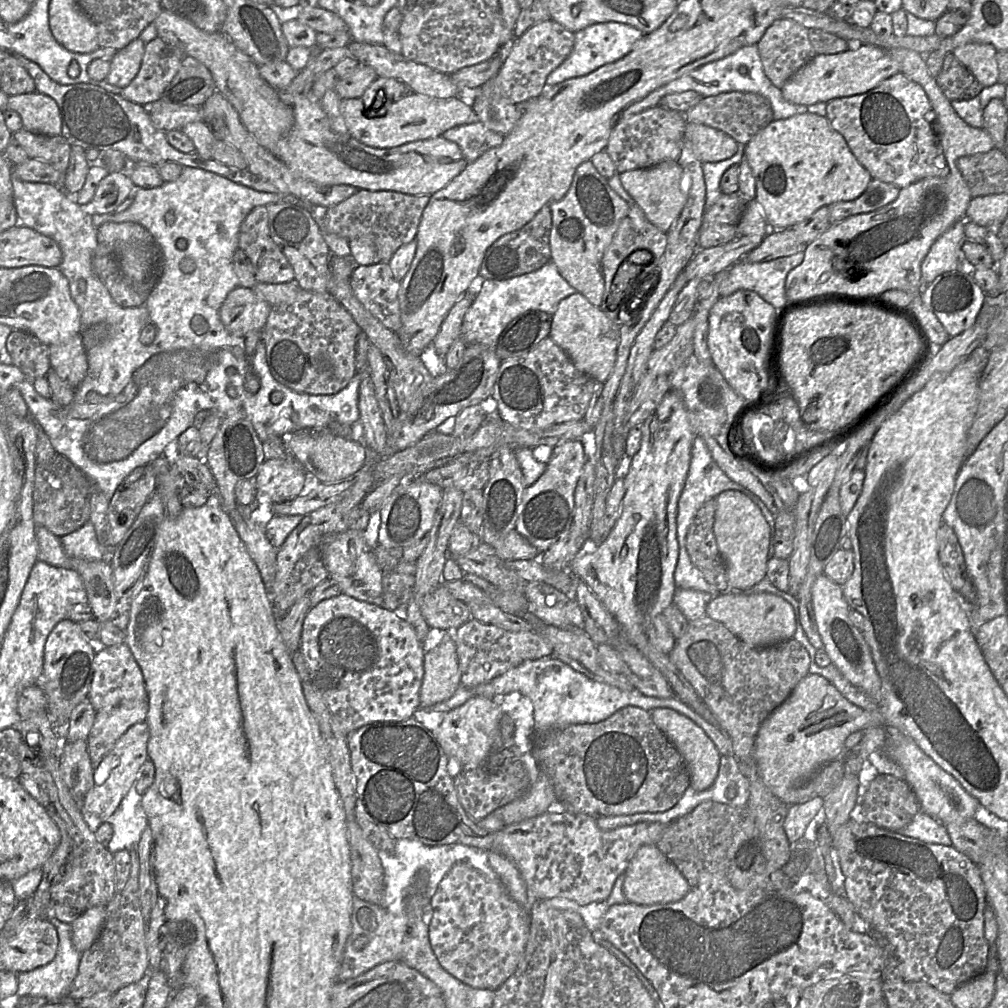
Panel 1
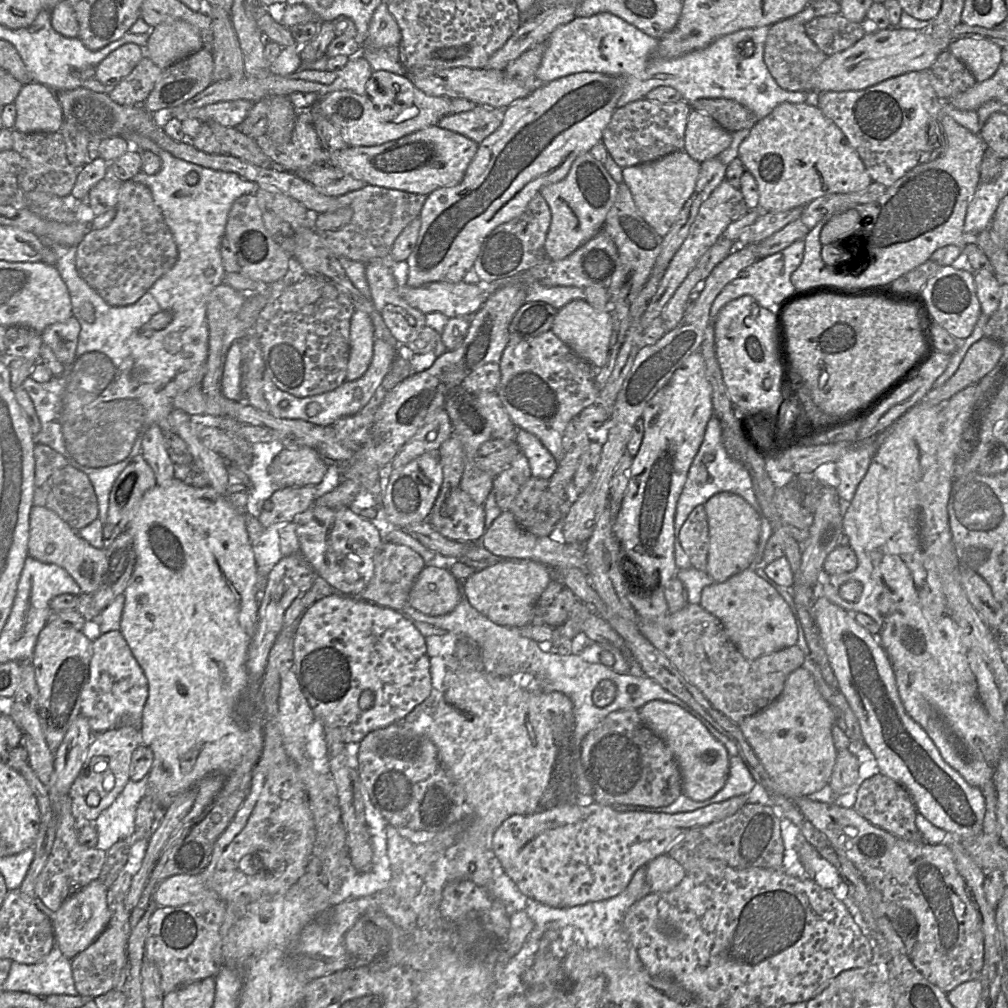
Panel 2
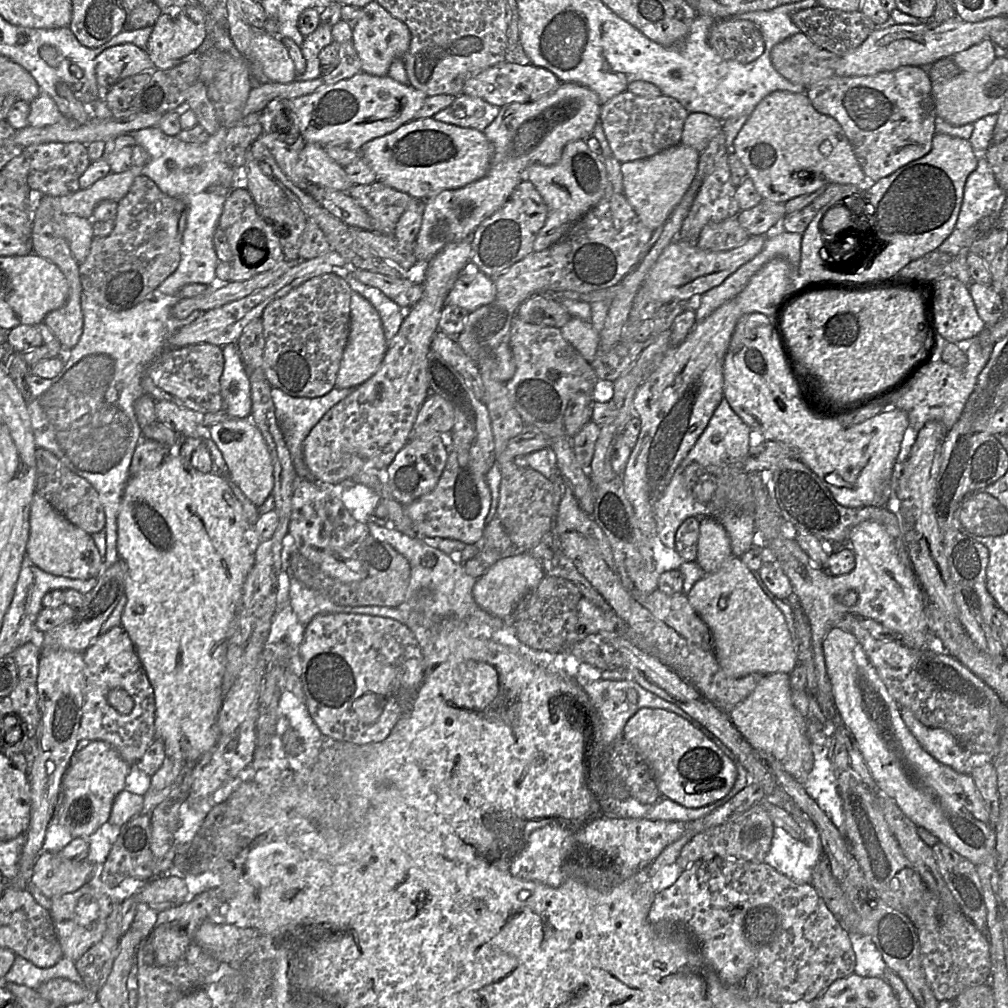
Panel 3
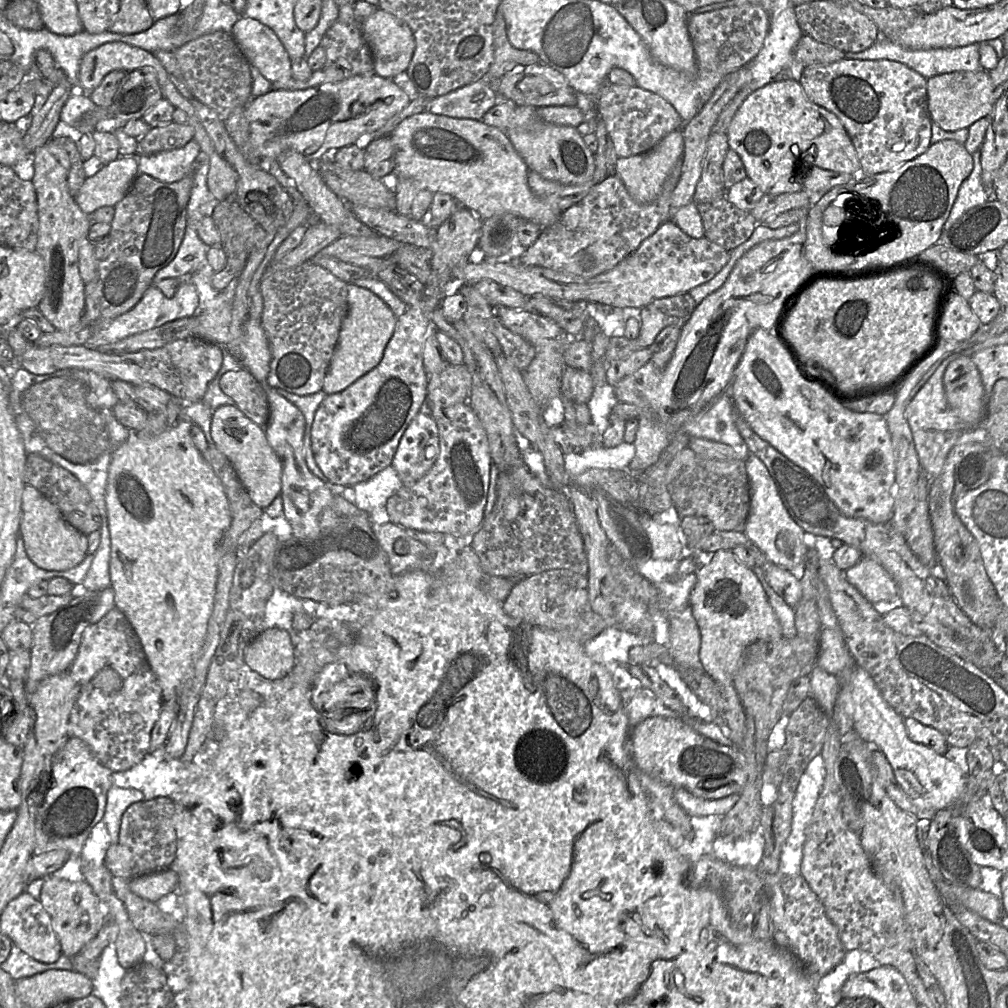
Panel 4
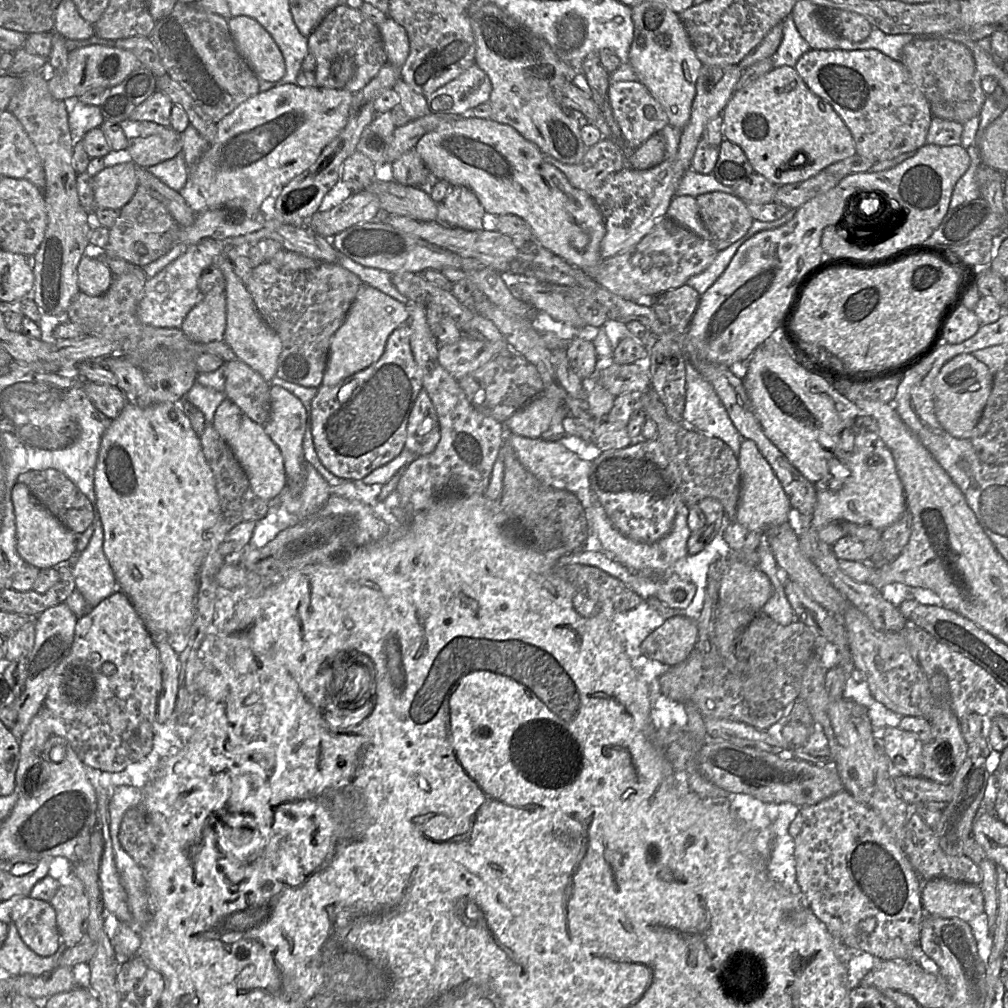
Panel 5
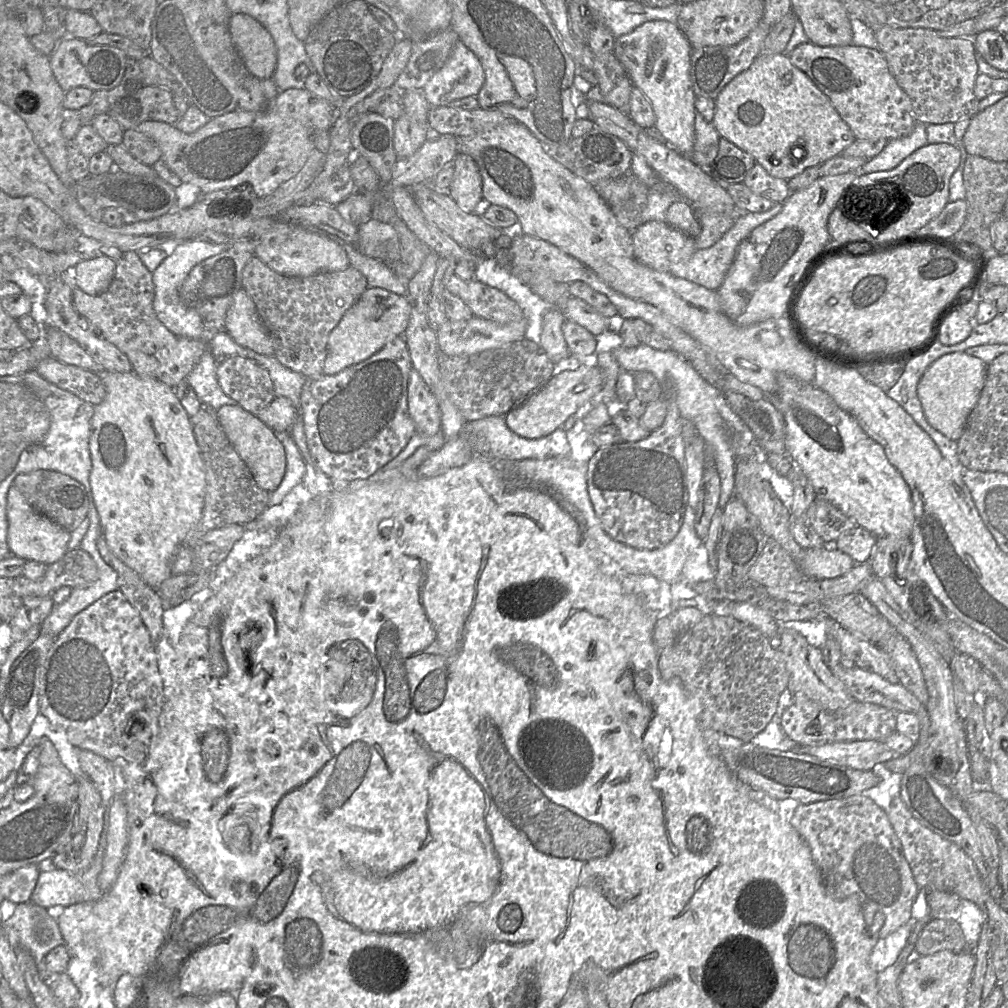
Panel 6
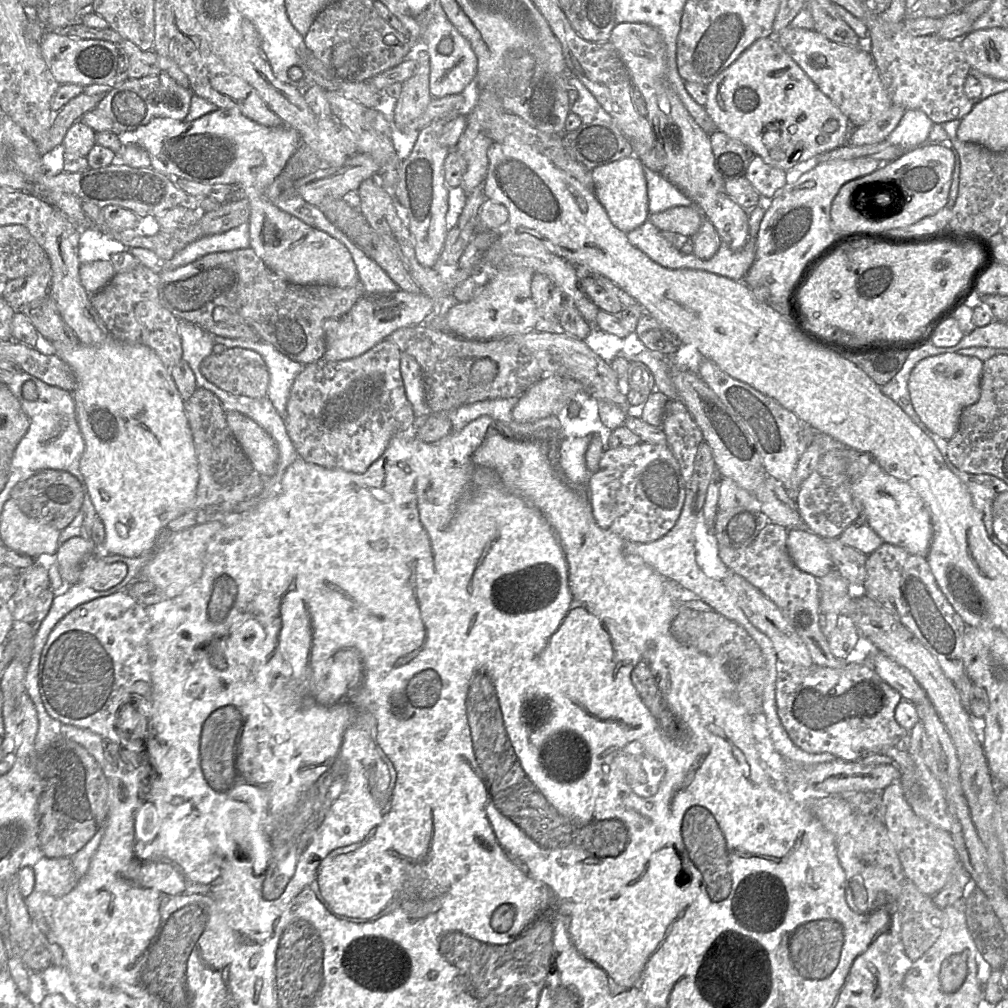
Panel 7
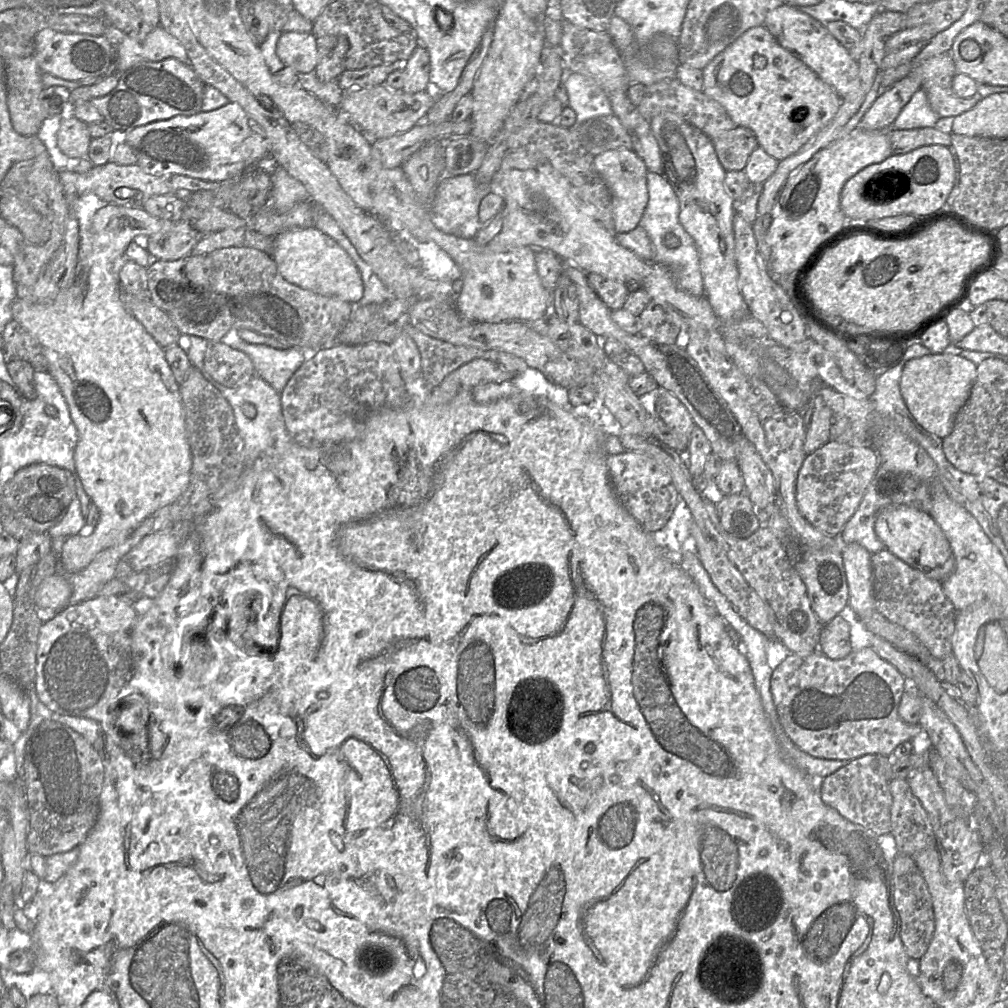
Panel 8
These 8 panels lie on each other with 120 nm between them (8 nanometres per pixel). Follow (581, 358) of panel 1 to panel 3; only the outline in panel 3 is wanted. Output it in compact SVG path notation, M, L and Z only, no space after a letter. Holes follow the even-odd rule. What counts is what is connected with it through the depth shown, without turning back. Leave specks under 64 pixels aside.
M576 317L560 328L561 334L588 362L596 357L600 346L600 334L594 329L590 321Z

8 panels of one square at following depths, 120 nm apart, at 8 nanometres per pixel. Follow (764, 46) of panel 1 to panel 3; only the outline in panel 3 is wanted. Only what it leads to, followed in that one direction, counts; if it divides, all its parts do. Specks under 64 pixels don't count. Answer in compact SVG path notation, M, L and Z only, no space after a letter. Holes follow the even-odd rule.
M799 31L775 44L770 59L773 67L784 78L808 88L835 74L840 57L816 45Z

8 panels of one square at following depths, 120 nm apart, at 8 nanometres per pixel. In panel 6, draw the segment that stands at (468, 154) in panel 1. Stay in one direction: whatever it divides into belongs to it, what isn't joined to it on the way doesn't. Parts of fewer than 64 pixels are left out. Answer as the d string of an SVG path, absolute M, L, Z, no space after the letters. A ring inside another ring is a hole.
M458 40L444 64L424 86L423 93L431 108L476 96L485 80L483 67L476 55Z

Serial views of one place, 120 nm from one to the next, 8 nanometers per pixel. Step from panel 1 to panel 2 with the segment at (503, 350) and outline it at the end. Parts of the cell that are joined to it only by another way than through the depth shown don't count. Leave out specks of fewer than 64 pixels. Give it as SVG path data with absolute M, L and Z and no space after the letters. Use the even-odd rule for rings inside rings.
M544 302L525 303L509 325L509 342L526 341L552 330L557 312L556 308Z

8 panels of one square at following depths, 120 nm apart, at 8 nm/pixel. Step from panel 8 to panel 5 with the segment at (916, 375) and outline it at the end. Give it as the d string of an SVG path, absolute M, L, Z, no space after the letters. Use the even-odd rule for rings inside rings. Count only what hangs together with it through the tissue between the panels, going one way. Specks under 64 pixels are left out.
M961 354L948 361L933 383L934 411L942 428L957 439L970 440L990 397L993 374L972 354Z

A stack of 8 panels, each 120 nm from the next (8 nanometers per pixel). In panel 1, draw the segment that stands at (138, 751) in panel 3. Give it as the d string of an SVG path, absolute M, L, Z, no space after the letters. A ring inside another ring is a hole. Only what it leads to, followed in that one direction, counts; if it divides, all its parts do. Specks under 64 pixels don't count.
M126 643L105 647L95 653L93 677L87 699L95 712L114 707L124 701L146 701L147 692L141 669Z

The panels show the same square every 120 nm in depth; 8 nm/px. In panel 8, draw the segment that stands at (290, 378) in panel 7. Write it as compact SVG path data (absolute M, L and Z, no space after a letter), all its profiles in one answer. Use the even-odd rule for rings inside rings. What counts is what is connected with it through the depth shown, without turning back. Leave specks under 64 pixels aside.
M229 331L221 341L233 349L246 353L254 364L256 374L279 394L306 359L311 358L316 352L310 349L276 349L265 345L249 344L240 338L238 331Z

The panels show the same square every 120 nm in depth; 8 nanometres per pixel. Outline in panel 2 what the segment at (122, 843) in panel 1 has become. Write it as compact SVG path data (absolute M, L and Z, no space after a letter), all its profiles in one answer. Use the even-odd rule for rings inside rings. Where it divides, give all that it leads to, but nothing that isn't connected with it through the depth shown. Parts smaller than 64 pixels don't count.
M147 778L129 780L111 806L104 810L94 822L88 822L97 831L96 848L107 851L115 843L131 840L136 836L136 809L147 793Z

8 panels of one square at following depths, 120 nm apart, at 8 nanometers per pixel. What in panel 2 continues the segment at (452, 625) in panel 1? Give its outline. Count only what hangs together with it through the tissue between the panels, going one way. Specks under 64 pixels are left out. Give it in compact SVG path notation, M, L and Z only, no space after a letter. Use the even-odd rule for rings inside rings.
M425 566L417 576L408 605L429 616L445 615L462 599L460 581L446 566Z

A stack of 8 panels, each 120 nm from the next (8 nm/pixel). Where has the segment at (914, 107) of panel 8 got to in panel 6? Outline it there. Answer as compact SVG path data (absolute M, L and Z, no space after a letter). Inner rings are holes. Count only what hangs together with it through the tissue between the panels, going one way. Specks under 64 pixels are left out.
M916 123L909 135L888 141L880 154L861 167L864 174L892 170L912 153L927 145L926 126L924 123Z

